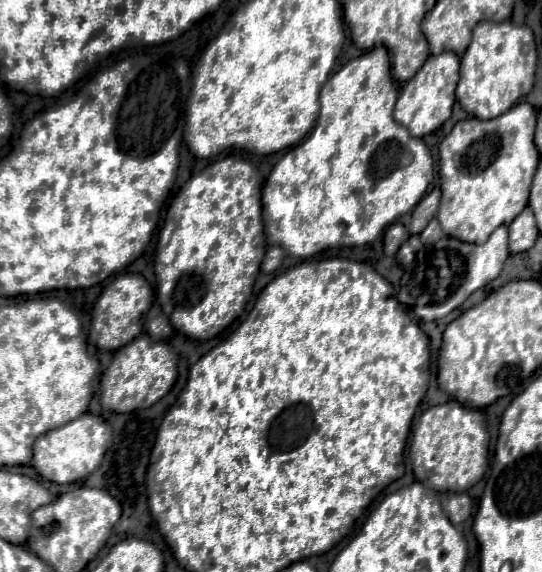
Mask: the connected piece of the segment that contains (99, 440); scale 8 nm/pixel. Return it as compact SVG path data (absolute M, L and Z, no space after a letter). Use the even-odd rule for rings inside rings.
M84 413L82 417L40 435L34 441L32 467L48 481L54 483L74 483L96 471L104 459L106 449L112 441L112 427L98 415Z

